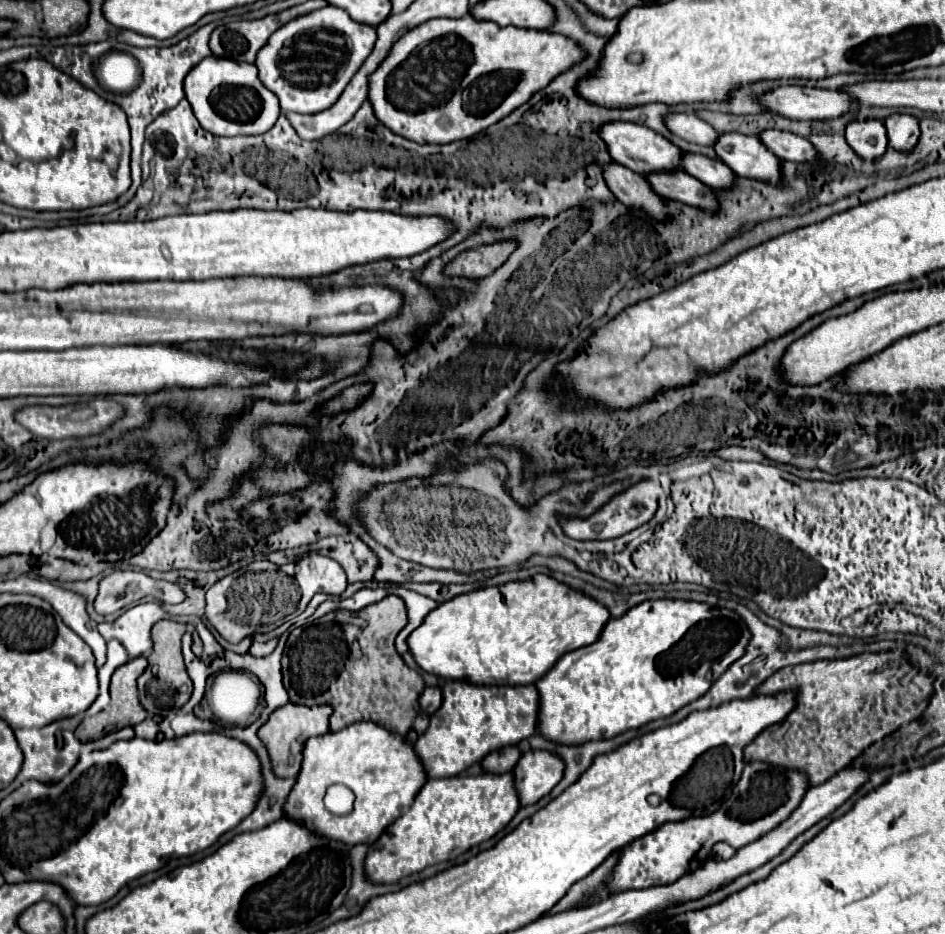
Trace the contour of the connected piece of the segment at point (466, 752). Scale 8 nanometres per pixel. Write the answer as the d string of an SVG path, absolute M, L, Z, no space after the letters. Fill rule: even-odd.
M447 681L443 685L443 703L431 715L427 731L419 735L415 751L419 753L429 779L455 777L491 751L517 745L531 737L537 731L537 719L539 691L535 685L511 687Z

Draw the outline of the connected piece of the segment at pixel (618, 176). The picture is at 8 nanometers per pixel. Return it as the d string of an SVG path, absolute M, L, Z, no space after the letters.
M615 161L601 169L605 183L609 185L617 201L625 203L627 207L641 207L653 219L667 219L663 199L659 195L653 195L653 189L649 187L649 183L645 183L643 175L637 175L635 171L629 171Z

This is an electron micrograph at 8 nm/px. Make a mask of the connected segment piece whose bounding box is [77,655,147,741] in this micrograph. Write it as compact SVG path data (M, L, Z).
M141 655L141 657L135 657L135 659L129 659L125 665L121 665L113 677L111 677L111 687L109 687L109 693L111 693L111 703L105 711L101 711L99 715L95 717L89 717L85 719L79 727L77 727L77 737L81 741L91 741L91 739L97 739L97 737L103 737L111 731L119 731L123 727L133 727L137 723L141 723L143 719L147 719L147 711L141 707L139 703L139 697L137 697L137 677L145 671L147 667L147 659Z

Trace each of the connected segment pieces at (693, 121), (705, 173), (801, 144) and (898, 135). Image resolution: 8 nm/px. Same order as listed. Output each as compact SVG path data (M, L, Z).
M669 113L663 117L663 123L673 135L697 145L711 147L719 135L713 127L709 127L709 123L705 123L693 113Z
M683 153L681 155L681 171L689 173L691 177L699 179L701 183L721 189L721 187L731 187L735 173L725 167L719 159L711 159L705 155L695 155L695 153Z
M769 129L769 131L761 131L757 137L775 157L785 159L785 161L803 163L803 161L811 161L817 157L811 143L805 137L799 137L795 133Z
M893 113L885 119L889 145L897 151L911 151L919 141L919 119L907 113Z

